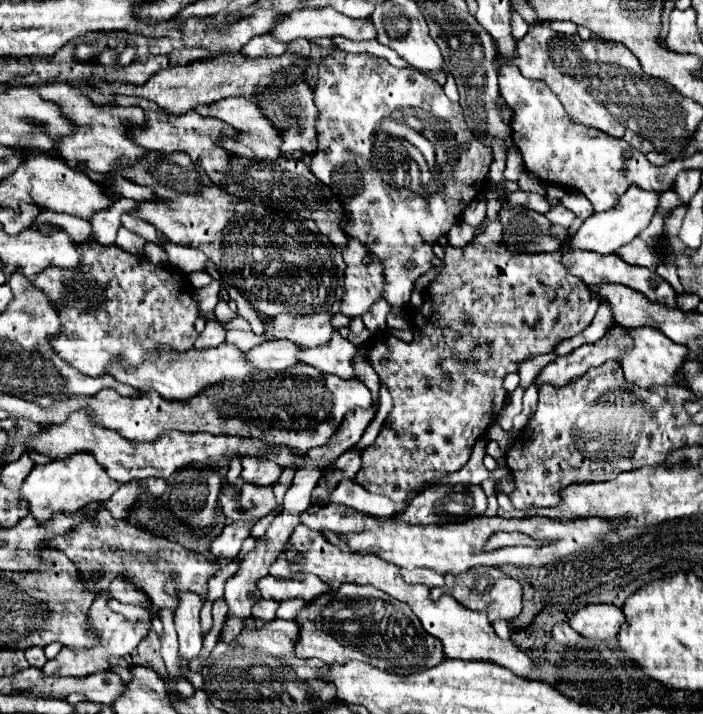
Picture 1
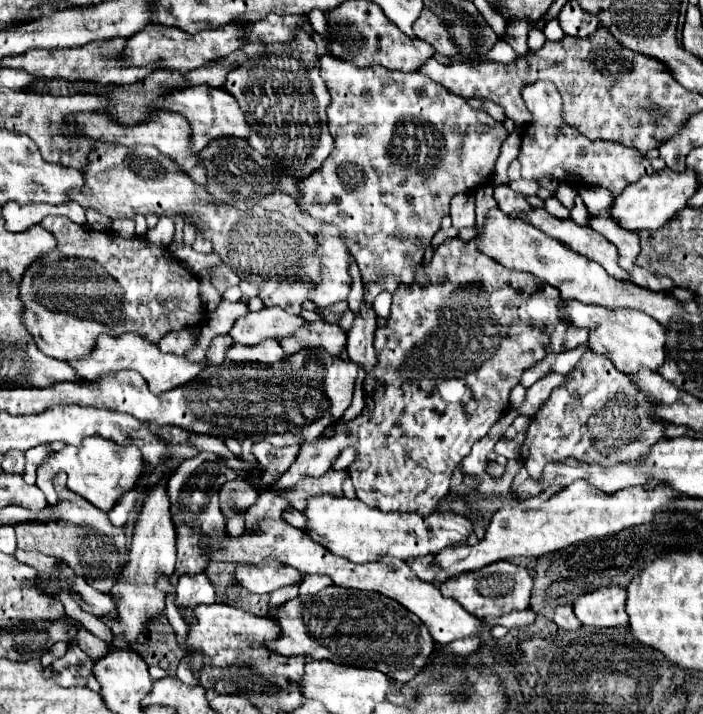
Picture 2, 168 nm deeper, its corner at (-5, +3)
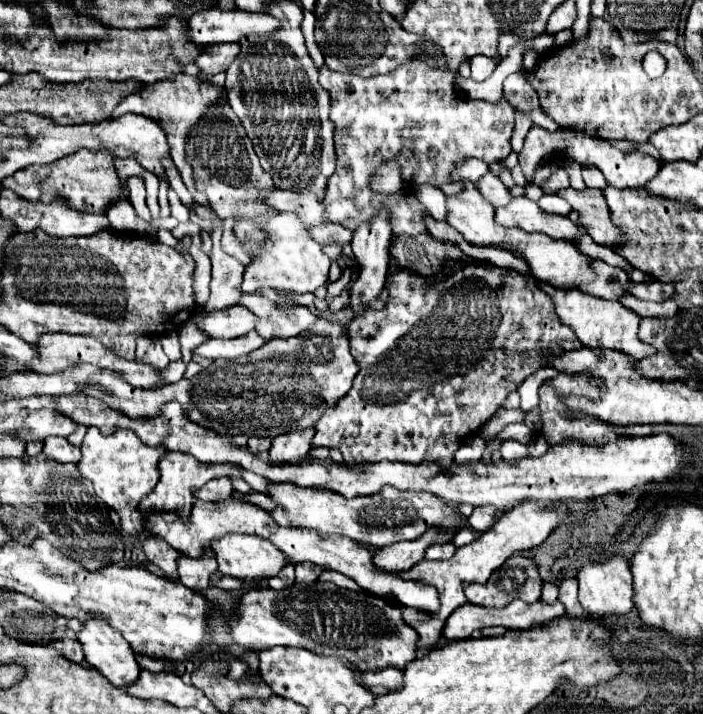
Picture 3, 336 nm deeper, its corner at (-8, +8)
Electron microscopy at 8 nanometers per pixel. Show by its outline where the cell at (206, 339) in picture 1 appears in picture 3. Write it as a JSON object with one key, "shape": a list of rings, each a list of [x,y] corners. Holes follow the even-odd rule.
{"shape":[[[244,293],[238,305],[246,307],[256,317],[260,317],[258,331],[266,339],[290,339],[316,323],[316,315],[310,313],[306,307],[294,307],[282,311],[270,297],[262,297],[260,293],[252,295]]]}

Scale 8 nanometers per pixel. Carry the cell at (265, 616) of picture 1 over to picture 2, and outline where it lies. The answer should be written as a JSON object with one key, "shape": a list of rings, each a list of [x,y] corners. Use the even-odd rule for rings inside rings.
{"shape":[[[297,582],[297,586],[285,586],[281,590],[271,592],[271,610],[273,610],[273,606],[279,606],[281,602],[287,602],[291,598],[297,598],[299,596],[299,584],[301,582]]]}

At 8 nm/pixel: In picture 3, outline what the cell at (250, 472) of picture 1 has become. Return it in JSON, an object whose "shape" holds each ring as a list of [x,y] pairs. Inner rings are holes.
{"shape":[[[314,427],[308,429],[292,429],[284,433],[284,437],[272,439],[272,447],[268,451],[270,461],[274,463],[296,463],[304,459],[310,451],[310,441],[314,437]]]}

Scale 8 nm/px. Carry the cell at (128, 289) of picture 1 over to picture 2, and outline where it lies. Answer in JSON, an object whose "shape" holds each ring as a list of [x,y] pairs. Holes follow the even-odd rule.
{"shape":[[[47,216],[41,220],[41,226],[55,236],[57,246],[27,266],[19,284],[19,294],[25,328],[43,354],[57,360],[73,360],[89,354],[99,334],[119,336],[137,332],[161,338],[169,332],[167,328],[189,328],[205,320],[207,310],[201,300],[197,300],[199,280],[179,264],[165,246],[155,246],[143,238],[123,240],[113,232],[79,228],[61,216]]]}

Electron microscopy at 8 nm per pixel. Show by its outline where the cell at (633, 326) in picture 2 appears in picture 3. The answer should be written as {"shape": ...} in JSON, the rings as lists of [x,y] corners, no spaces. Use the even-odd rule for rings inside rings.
{"shape":[[[540,283],[540,287],[552,295],[560,321],[576,333],[576,337],[582,341],[582,345],[586,345],[586,347],[602,345],[606,349],[616,349],[616,351],[628,353],[638,359],[644,359],[644,357],[650,357],[656,353],[656,349],[652,349],[652,345],[642,343],[638,339],[640,317],[632,309],[624,307],[620,301],[604,301],[600,297],[580,293],[578,289],[568,289],[568,291],[552,289],[552,285],[544,285],[544,283]]]}

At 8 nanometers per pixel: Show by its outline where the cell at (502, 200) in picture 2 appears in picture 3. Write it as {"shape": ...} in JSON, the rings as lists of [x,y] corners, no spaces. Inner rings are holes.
{"shape":[[[486,173],[480,183],[478,183],[480,193],[484,195],[484,199],[488,199],[494,207],[502,207],[508,205],[512,201],[512,193],[508,187],[504,187],[504,183],[494,175],[494,173]]]}

